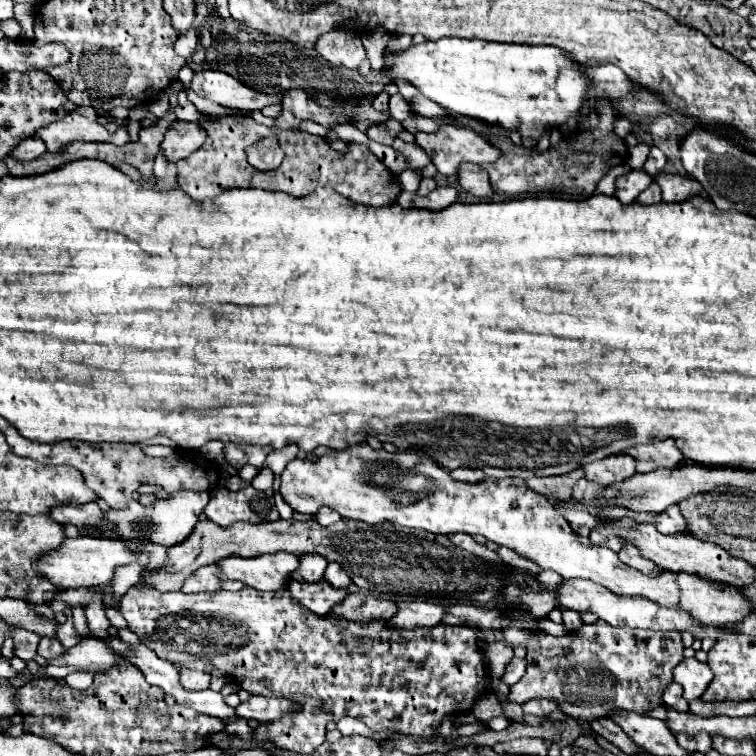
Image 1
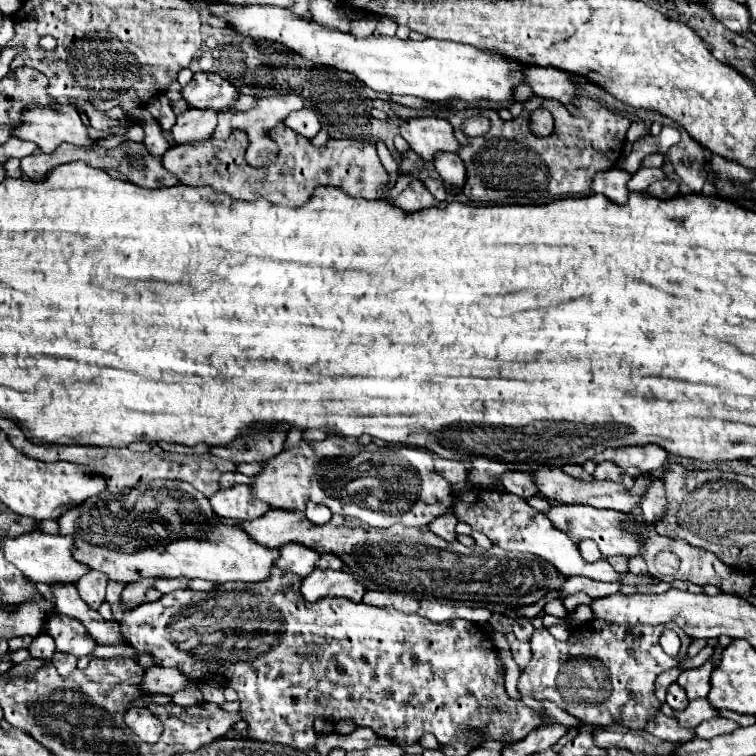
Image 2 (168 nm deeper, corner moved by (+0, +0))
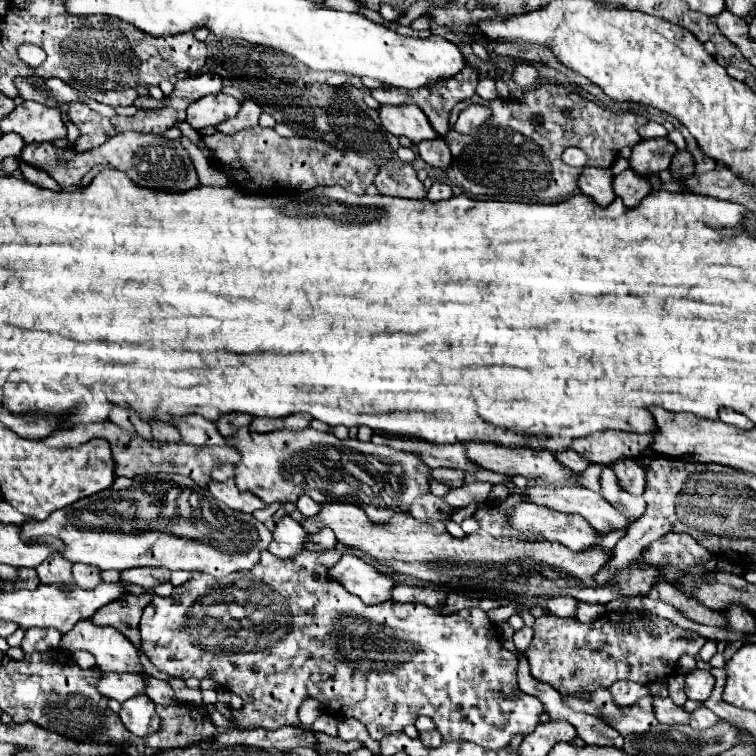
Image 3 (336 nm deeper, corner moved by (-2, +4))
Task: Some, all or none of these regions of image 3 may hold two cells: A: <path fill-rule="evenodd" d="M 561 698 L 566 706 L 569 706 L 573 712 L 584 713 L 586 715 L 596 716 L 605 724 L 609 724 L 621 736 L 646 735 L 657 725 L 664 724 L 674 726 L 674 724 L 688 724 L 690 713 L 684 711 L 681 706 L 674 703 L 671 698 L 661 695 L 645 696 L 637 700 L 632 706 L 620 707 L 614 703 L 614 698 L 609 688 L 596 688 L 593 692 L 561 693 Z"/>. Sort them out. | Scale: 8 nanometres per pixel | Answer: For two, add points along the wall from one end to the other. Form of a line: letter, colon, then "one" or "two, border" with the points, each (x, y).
A: two, border (653, 697), (653, 715), (659, 722)

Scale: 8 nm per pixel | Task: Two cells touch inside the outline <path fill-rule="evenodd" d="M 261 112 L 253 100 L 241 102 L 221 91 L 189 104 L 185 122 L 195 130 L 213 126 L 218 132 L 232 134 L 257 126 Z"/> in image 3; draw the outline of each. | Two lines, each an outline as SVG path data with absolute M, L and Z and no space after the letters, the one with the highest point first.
M222 91L204 96L201 100L189 104L185 122L195 130L201 130L207 126L215 127L237 116L241 103L234 96L223 94Z
M245 100L241 103L237 116L221 122L215 128L224 134L232 134L245 128L252 128L258 125L261 112L260 105L253 100Z

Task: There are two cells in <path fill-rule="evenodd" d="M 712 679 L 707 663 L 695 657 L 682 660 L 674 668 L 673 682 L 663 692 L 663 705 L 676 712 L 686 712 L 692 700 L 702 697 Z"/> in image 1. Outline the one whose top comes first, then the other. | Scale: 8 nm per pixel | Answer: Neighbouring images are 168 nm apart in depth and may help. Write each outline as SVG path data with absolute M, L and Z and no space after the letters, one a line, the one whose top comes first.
M686 658L676 665L673 671L673 682L681 684L683 698L690 703L695 698L701 698L713 674L707 663L699 662L697 658Z
M671 682L663 692L663 705L667 708L672 708L676 712L686 712L689 708L689 703L683 698L683 688L677 682Z

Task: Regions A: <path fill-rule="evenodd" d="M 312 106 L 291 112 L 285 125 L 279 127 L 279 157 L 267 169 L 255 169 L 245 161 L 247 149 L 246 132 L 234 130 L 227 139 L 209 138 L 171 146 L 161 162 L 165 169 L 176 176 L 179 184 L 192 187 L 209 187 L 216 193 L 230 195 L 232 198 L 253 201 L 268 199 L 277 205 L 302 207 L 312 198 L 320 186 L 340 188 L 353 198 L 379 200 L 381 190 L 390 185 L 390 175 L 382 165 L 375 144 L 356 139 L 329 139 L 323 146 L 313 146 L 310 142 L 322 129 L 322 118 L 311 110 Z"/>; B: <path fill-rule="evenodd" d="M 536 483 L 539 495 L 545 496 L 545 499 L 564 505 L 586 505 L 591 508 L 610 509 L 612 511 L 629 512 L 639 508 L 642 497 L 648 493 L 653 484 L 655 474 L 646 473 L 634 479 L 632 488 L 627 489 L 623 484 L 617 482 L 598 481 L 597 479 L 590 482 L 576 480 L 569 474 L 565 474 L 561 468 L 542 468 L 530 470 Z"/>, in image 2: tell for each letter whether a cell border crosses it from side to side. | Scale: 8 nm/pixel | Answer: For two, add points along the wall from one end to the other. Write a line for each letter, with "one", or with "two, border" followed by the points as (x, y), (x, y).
A: two, border (284, 125), (297, 132), (309, 139)
B: one

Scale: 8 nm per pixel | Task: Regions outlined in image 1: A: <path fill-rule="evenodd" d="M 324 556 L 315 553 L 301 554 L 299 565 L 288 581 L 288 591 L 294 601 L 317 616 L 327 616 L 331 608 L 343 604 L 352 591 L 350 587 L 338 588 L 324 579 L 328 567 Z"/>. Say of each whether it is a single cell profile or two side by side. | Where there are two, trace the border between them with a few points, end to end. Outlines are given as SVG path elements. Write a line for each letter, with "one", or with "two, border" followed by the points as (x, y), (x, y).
A: two, border (323, 579), (312, 582), (299, 581), (297, 579), (291, 580)

